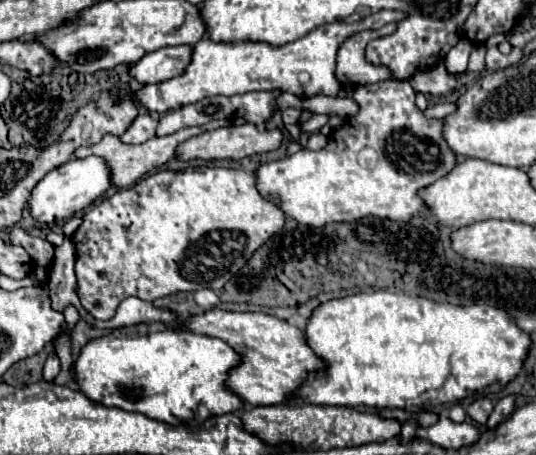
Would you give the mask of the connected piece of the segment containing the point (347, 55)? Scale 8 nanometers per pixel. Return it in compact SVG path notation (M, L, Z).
M396 23L384 25L374 31L362 31L362 33L356 33L354 37L348 37L340 45L338 57L336 57L336 77L344 87L358 87L358 85L392 79L388 67L370 65L364 59L364 49L366 49L368 41L390 35L390 31L394 31L394 29L396 29Z

